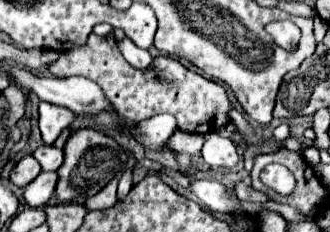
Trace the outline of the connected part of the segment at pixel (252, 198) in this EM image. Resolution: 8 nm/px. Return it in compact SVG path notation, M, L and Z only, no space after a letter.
M239 182L235 188L233 188L233 194L243 200L243 202L267 202L269 198L257 190L253 190L251 186L245 186L243 182Z

